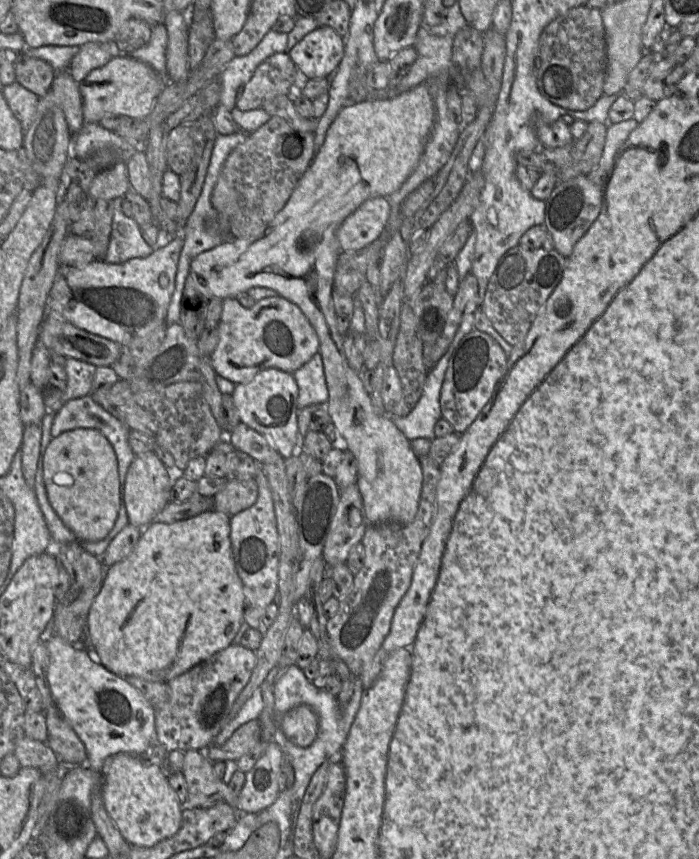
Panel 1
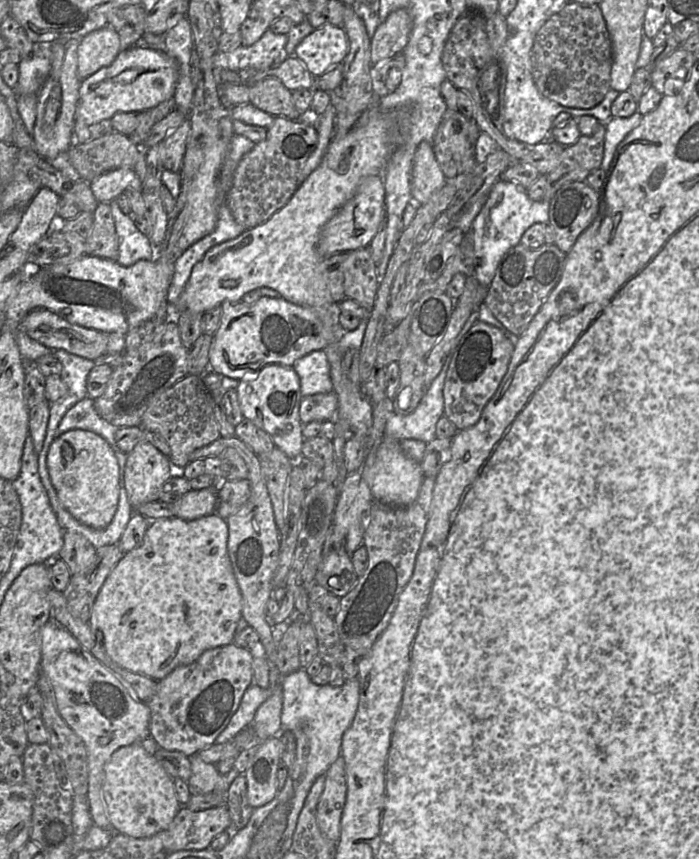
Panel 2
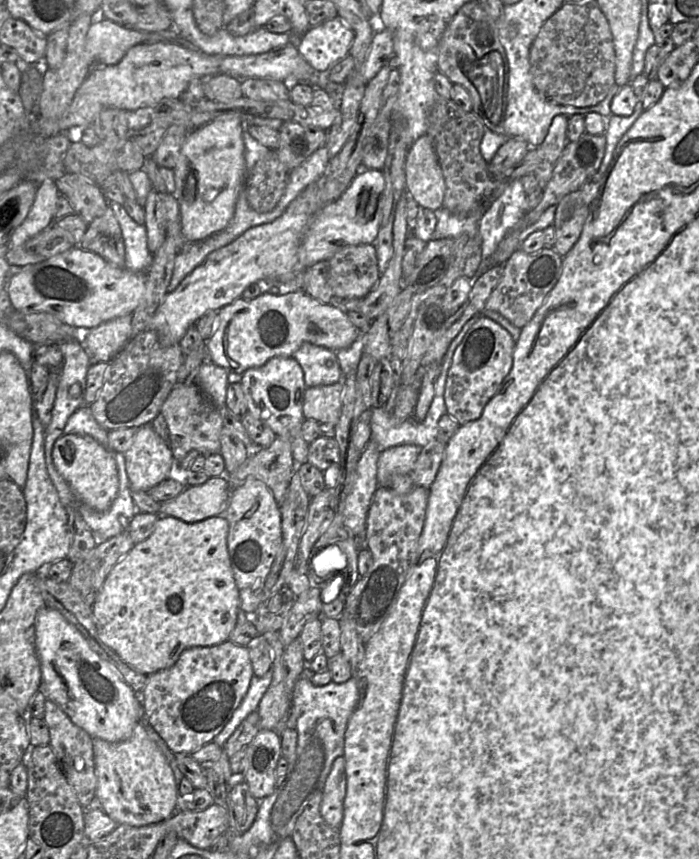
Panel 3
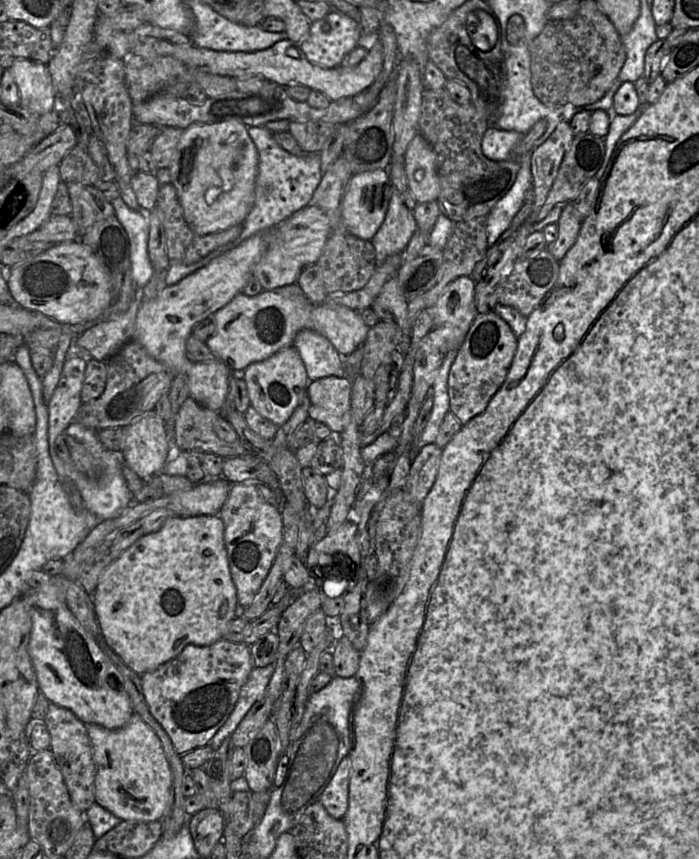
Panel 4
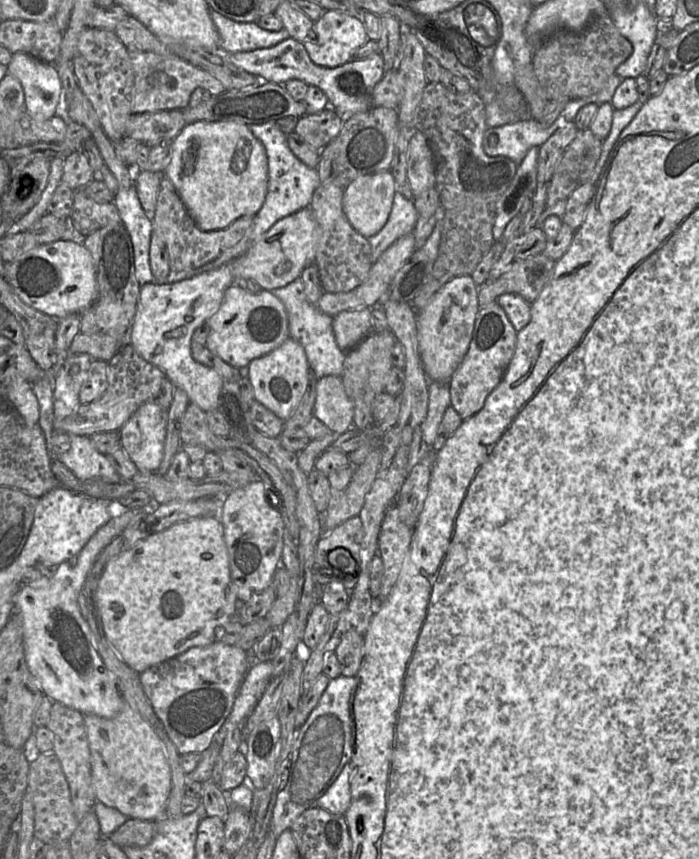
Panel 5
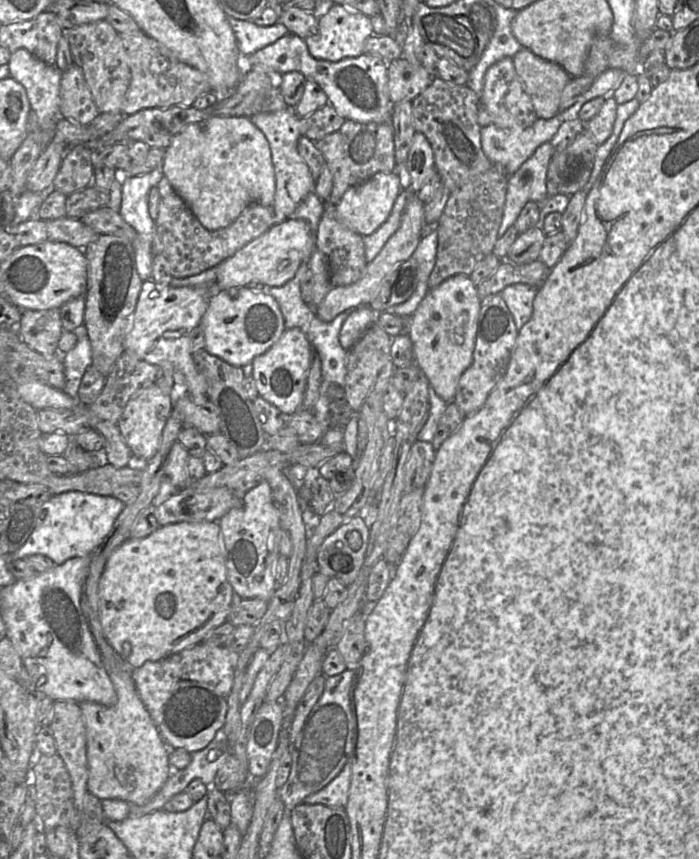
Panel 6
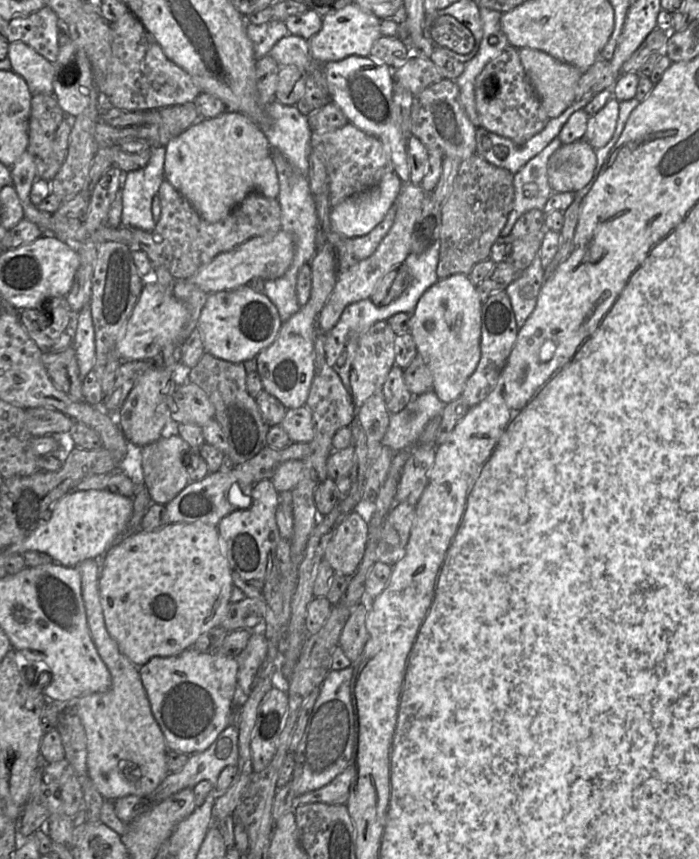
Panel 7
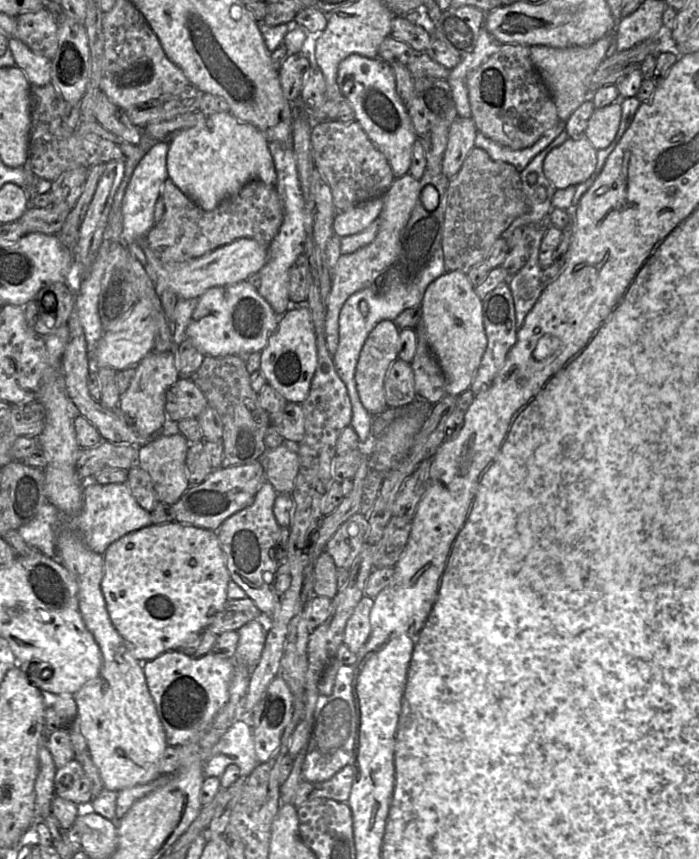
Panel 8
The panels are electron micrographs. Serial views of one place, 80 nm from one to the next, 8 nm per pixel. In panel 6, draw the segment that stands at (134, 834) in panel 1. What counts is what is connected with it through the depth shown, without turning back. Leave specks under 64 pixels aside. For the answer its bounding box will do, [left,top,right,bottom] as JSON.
[80,659,173,805]

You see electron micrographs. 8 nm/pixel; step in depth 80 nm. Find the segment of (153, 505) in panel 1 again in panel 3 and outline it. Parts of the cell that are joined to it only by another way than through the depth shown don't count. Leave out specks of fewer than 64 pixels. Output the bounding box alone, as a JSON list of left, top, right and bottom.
[124,423,174,492]

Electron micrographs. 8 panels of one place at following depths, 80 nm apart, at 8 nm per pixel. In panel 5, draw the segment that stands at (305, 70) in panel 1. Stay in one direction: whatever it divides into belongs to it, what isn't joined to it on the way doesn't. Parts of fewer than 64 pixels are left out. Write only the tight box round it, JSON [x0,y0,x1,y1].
[302,10,367,68]

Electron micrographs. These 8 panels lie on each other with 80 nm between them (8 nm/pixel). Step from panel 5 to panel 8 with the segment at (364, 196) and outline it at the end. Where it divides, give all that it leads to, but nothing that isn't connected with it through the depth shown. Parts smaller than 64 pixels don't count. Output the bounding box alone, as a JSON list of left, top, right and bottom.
[333,195,384,238]

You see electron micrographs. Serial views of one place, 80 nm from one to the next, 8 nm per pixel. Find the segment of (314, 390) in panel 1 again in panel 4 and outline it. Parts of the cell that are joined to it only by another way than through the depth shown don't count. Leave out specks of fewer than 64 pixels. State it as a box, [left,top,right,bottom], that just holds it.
[293,329,346,382]

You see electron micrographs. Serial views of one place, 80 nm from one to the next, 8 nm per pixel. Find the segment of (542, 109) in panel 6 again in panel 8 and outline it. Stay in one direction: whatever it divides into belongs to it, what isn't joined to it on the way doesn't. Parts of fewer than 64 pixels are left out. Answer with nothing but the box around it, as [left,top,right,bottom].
[530,34,614,123]

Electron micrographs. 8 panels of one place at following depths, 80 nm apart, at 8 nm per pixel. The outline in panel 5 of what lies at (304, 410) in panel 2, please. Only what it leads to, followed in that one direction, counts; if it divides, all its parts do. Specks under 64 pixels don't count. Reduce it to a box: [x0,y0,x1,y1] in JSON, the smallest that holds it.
[313,377,354,434]

